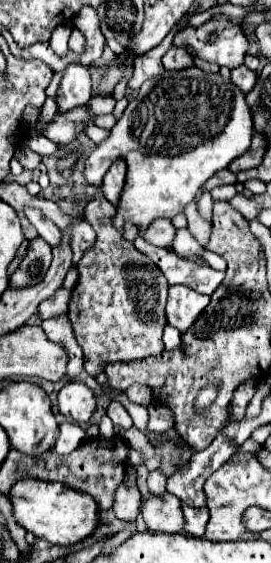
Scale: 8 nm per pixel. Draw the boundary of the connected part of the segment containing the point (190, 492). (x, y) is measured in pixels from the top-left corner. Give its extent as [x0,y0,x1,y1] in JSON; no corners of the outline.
[167,431,237,537]

